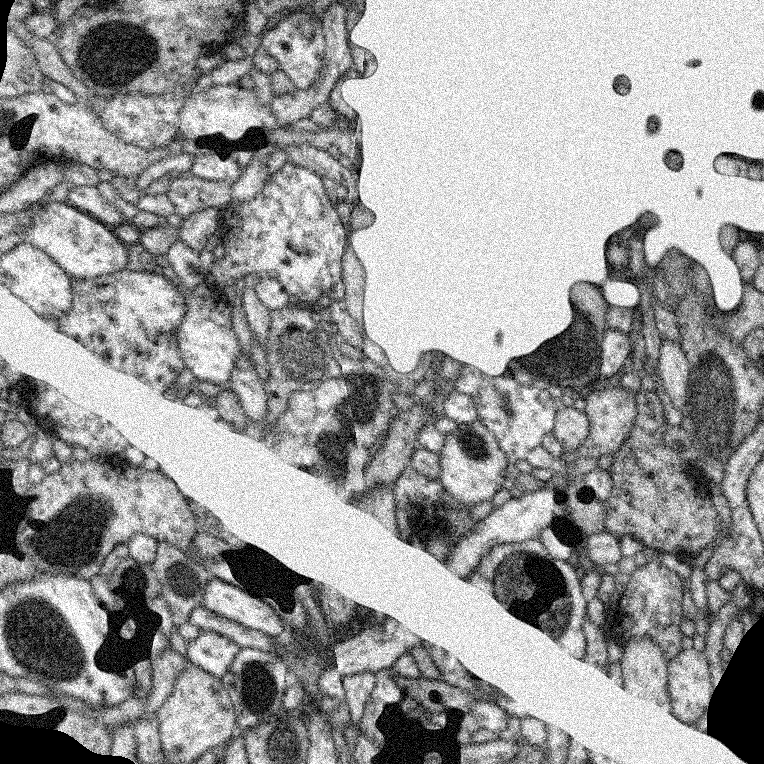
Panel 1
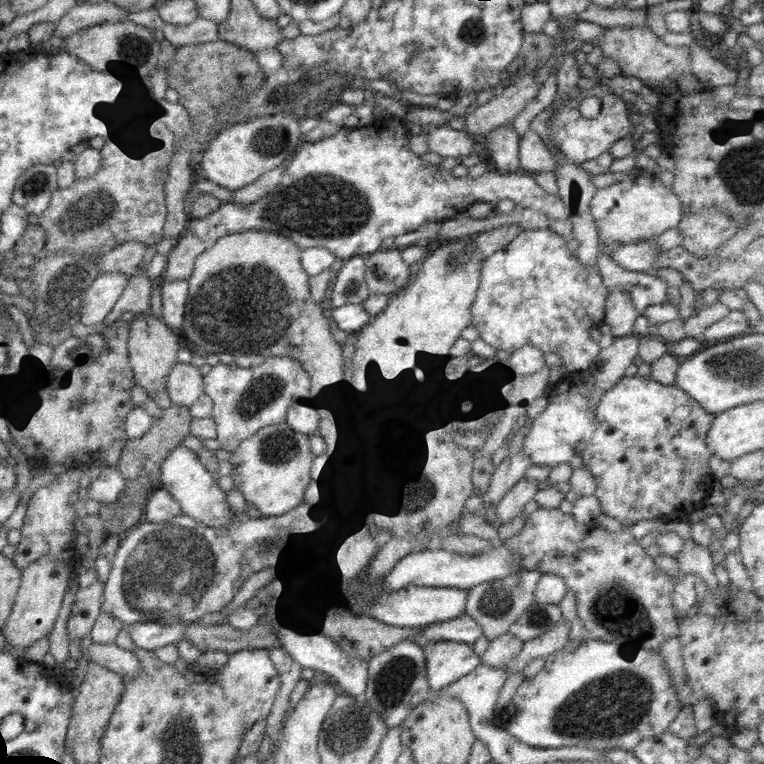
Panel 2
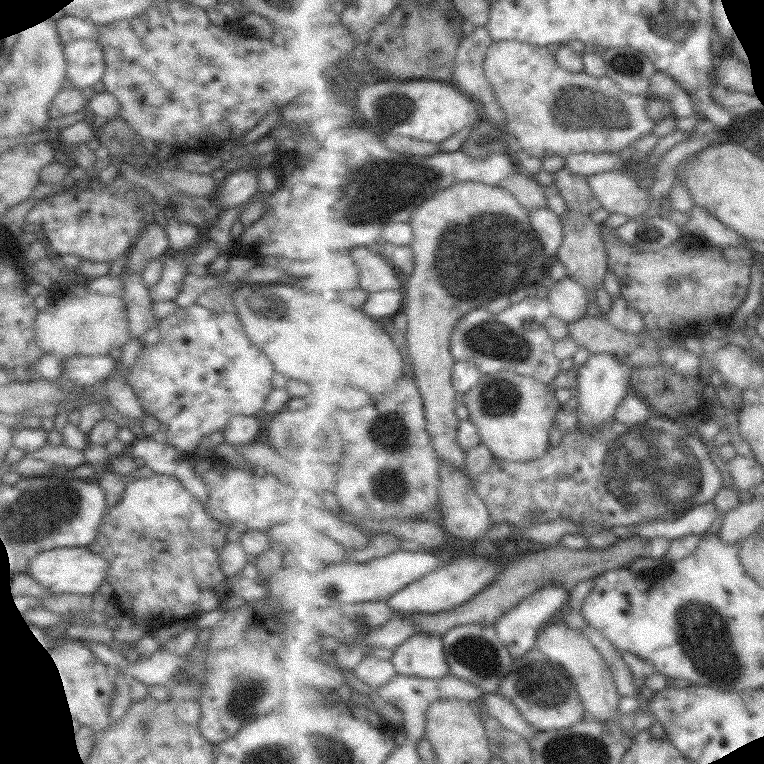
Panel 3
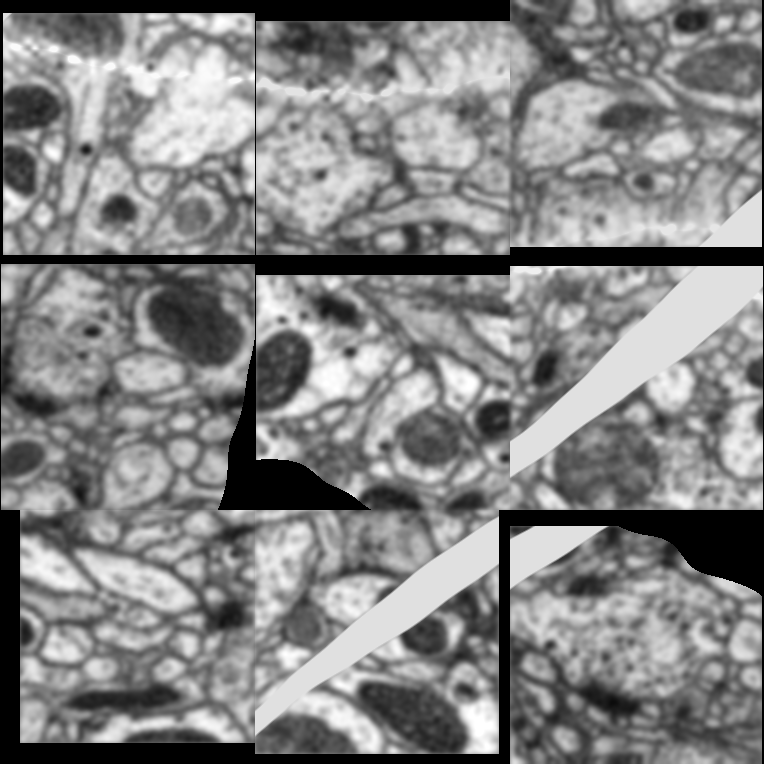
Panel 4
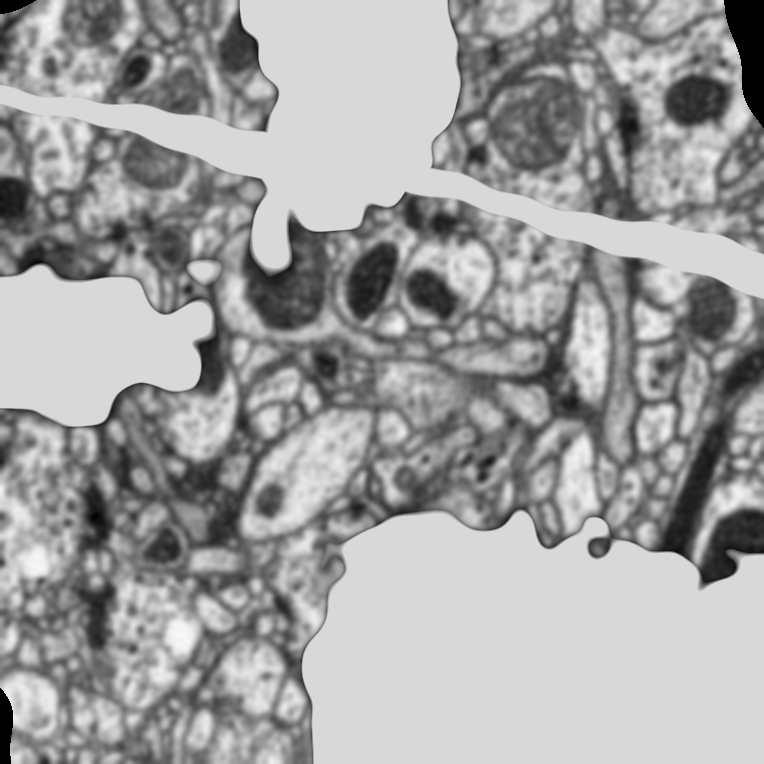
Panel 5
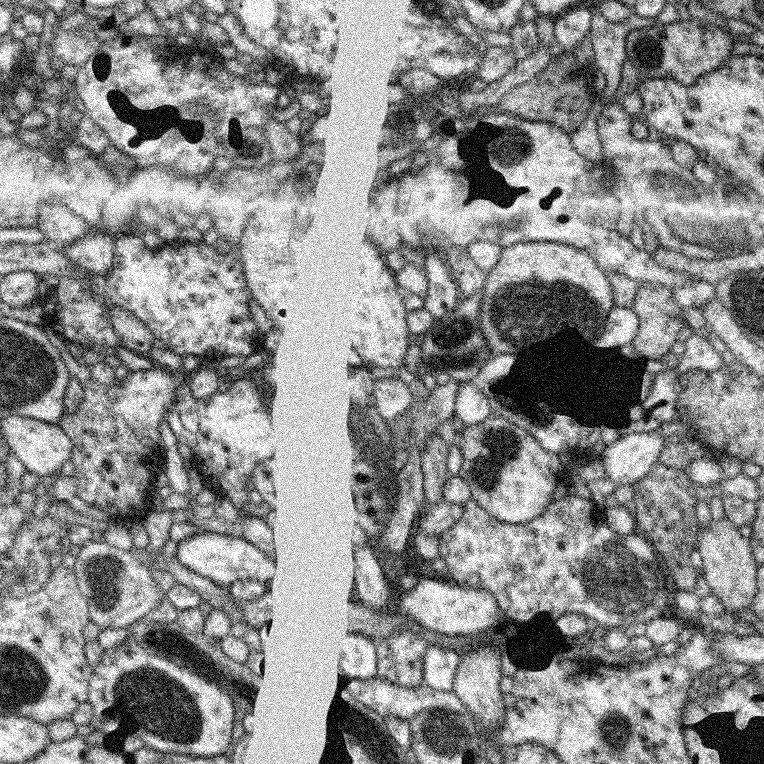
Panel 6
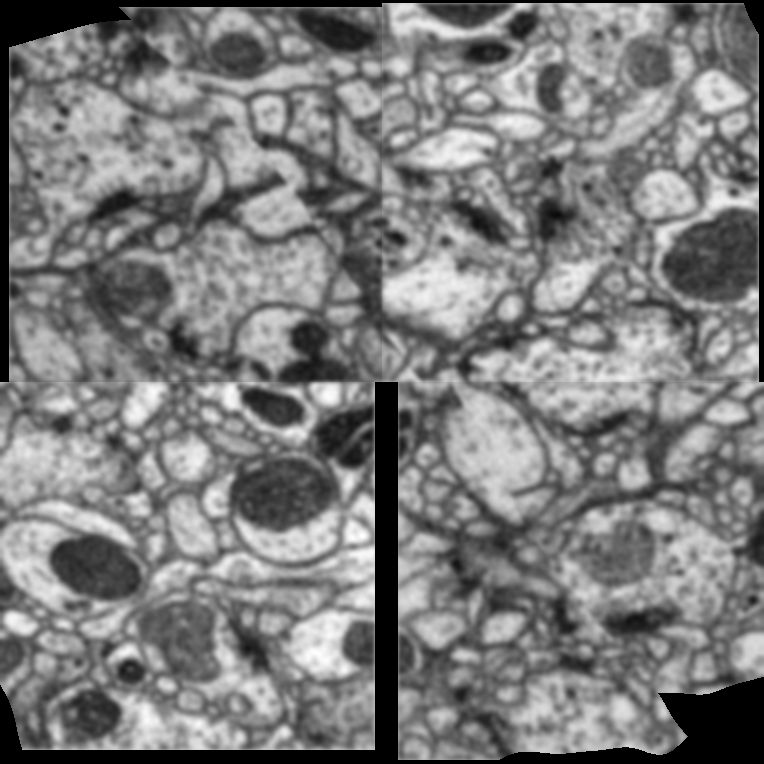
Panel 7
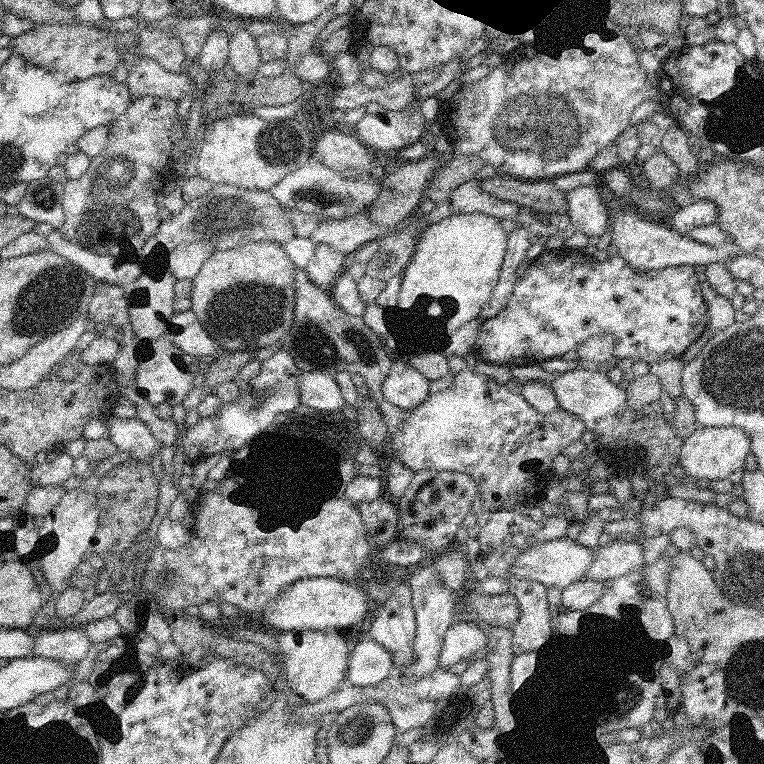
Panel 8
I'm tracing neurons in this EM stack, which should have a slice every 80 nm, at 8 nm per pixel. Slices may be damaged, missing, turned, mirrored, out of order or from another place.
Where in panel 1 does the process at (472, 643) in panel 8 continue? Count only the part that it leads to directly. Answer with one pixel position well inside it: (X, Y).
(212, 652)

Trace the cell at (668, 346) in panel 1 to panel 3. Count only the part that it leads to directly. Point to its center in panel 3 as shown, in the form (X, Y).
(619, 194)

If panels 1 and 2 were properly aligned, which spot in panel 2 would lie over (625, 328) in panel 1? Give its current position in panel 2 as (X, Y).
(172, 270)

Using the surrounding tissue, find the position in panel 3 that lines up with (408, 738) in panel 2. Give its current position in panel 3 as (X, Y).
(490, 714)

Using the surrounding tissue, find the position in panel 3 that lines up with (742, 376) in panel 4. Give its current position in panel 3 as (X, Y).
(538, 357)

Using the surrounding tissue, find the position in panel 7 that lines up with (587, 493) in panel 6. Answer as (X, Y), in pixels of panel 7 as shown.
(197, 361)

